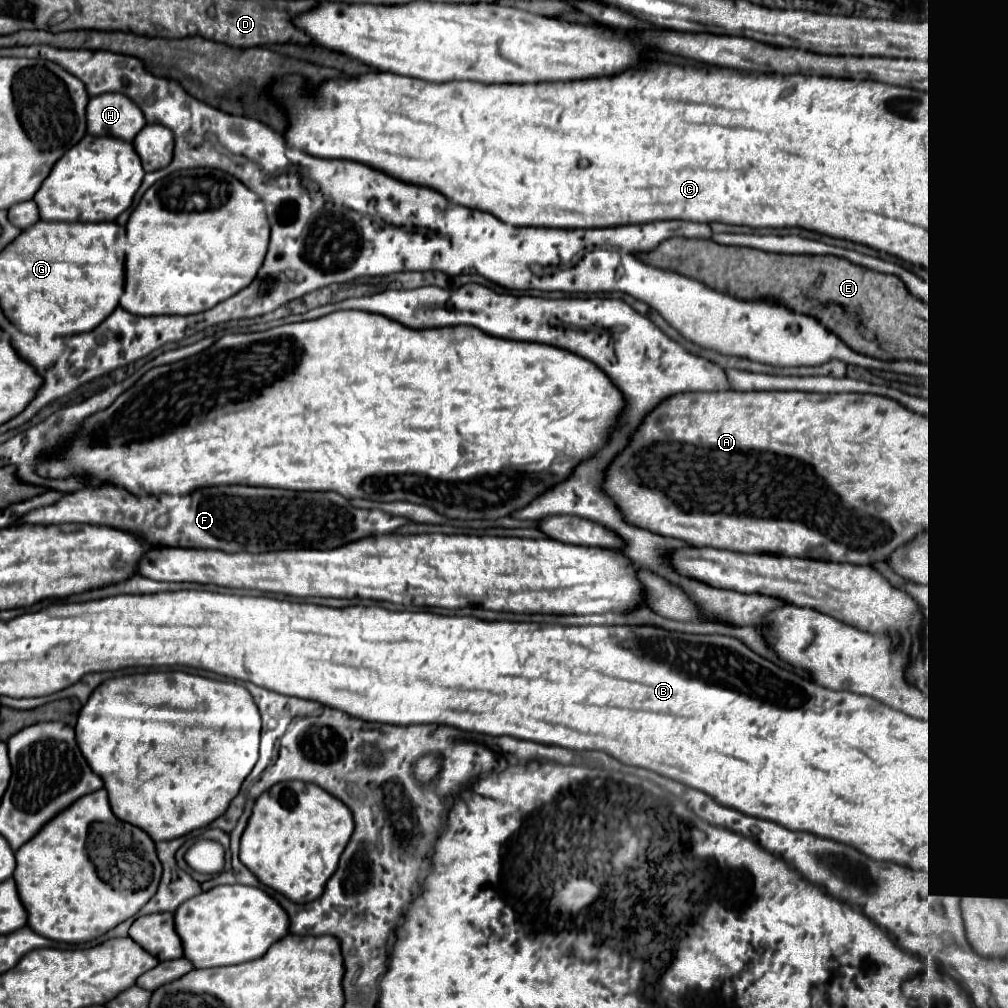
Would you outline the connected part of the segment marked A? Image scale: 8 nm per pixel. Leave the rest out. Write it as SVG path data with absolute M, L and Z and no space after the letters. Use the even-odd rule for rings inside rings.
M698 392L698 394L676 394L668 398L668 402L662 408L656 408L654 414L648 414L644 420L644 426L634 434L630 446L610 464L608 476L604 490L616 500L620 510L624 512L626 522L636 524L640 528L646 528L650 532L662 534L662 536L672 536L688 542L690 546L712 546L712 548L722 548L722 550L732 550L732 552L764 552L764 554L780 554L780 556L796 556L796 558L812 558L812 560L826 560L826 562L848 562L848 564L874 564L888 560L890 554L916 536L920 536L926 530L924 518L928 516L928 422L924 414L912 412L904 408L902 404L894 402L892 398L886 396L874 396L874 394L812 394L812 392Z

